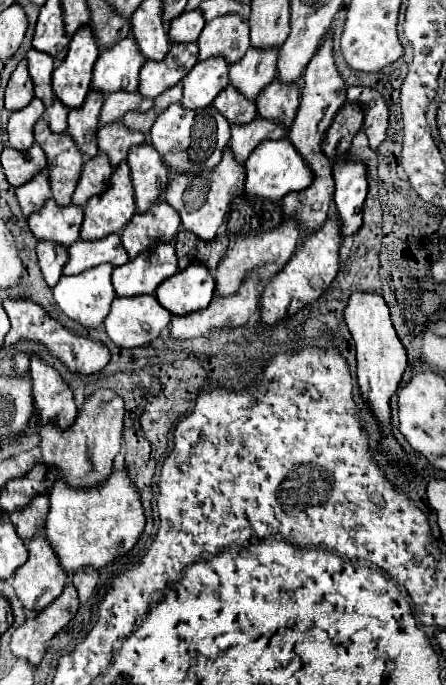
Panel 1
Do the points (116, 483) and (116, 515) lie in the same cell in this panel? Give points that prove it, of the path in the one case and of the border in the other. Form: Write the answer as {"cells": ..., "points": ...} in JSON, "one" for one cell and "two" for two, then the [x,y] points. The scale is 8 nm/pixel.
{"cells":"one","points":[[108,500]]}

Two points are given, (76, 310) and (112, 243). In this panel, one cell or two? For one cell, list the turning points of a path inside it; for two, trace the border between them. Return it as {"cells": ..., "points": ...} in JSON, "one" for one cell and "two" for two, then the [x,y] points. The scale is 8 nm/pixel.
{"cells":"two","points":[[62,275],[76,276],[85,272],[85,270],[90,270],[95,268],[95,266],[106,263],[112,264],[114,267]]}

